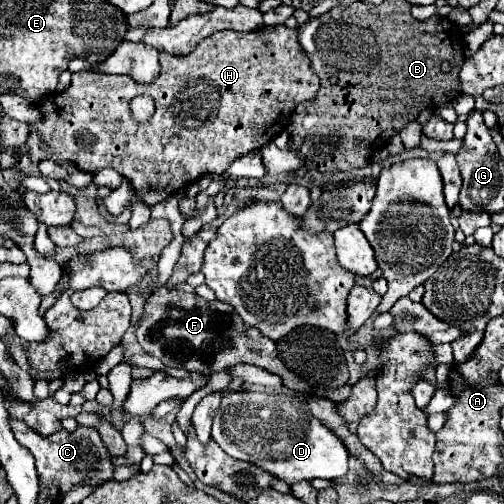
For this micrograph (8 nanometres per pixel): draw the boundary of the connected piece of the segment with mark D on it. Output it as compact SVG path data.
M225 392L221 400L221 408L217 410L213 418L213 430L211 436L217 440L217 444L233 458L247 460L263 468L265 472L275 474L287 484L299 482L299 480L313 480L313 478L325 478L325 480L337 480L343 478L349 470L349 450L343 444L343 440L333 434L333 430L317 420L305 402L293 404L293 394L275 394L275 392Z

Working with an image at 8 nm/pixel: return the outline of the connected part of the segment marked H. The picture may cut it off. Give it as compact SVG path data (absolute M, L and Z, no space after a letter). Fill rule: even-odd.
M285 24L281 26L263 26L259 30L253 30L253 32L235 32L235 30L221 30L221 32L215 32L211 36L207 36L205 40L201 40L201 44L197 44L197 48L185 56L171 56L169 52L163 52L159 56L159 62L161 62L161 72L157 76L157 80L153 80L153 84L137 84L133 82L129 76L111 76L111 74L101 74L101 72L75 72L73 74L73 80L71 80L71 86L63 92L53 92L49 96L43 96L35 106L37 110L41 110L41 120L37 122L29 122L29 140L27 140L27 154L33 162L41 162L41 160L53 160L55 164L63 164L65 160L71 160L77 164L77 168L85 170L85 172L91 172L95 174L97 170L101 168L113 168L117 170L123 178L127 178L131 182L131 186L135 188L135 192L139 194L139 198L143 202L147 202L149 206L161 202L161 200L167 200L173 192L181 190L187 186L187 182L195 182L199 180L203 174L211 172L211 174L221 174L225 172L225 168L239 156L245 156L253 150L259 150L261 146L265 146L271 138L275 138L281 130L287 128L289 124L289 118L295 110L297 104L305 102L305 100L311 100L317 90L319 90L319 78L317 74L311 70L311 64L309 64L309 58L305 56L305 50L301 48L299 40L297 40L297 30L291 30L287 28ZM139 94L149 94L153 100L155 100L155 114L149 122L135 122L129 114L129 102L131 98L139 96ZM39 144L45 144L45 148L41 150Z

